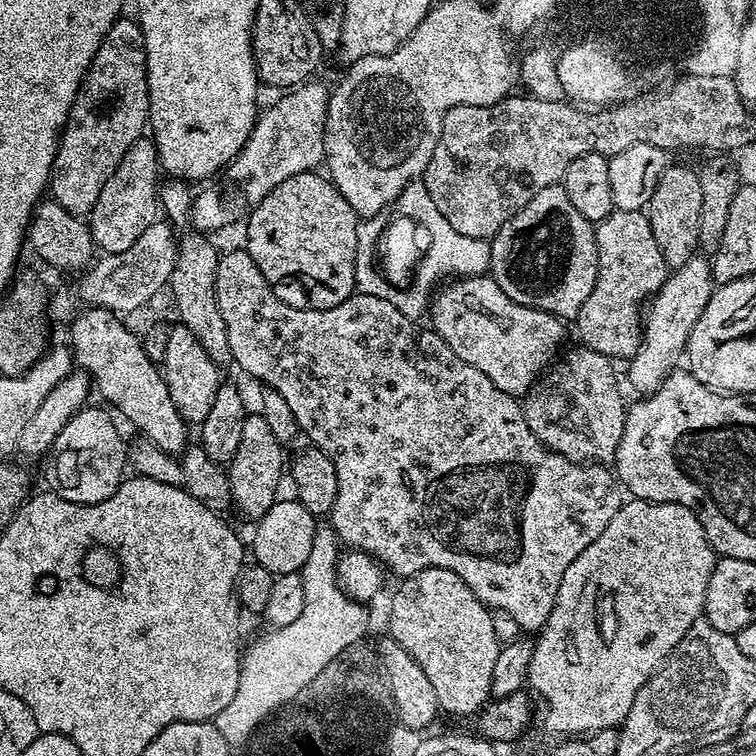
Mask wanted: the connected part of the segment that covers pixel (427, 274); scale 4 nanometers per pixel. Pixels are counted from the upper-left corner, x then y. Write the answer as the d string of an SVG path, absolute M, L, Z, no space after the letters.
M468 238L467 240L460 240L460 256L456 256L456 259L449 258L448 260L442 260L439 255L436 254L419 256L415 259L415 263L408 264L408 268L412 271L414 277L414 283L410 288L412 296L404 296L408 294L397 294L397 288L390 284L389 277L384 272L383 267L376 266L376 268L371 268L370 265L364 263L365 262L357 263L356 266L356 292L359 293L359 295L377 296L383 300L391 300L393 306L398 310L402 310L402 314L413 318L420 318L423 312L425 315L425 313L429 311L434 289L445 278L485 275L485 273L489 271L492 263L492 246L487 240L471 240Z

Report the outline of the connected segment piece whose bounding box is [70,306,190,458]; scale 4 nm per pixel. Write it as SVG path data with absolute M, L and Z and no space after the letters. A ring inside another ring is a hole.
M88 306L77 311L70 321L70 328L72 328L70 347L75 363L91 377L94 377L95 391L96 388L100 391L105 405L113 404L140 431L141 437L152 441L172 457L179 457L190 443L189 425L184 422L182 415L175 408L174 402L171 401L170 390L167 388L163 371L156 362L146 356L146 351L141 344L141 337L137 334L135 336L120 320L123 319L117 313L106 308Z

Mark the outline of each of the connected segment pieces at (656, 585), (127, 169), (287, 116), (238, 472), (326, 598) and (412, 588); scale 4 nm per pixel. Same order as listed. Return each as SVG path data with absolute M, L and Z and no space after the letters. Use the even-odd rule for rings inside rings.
M635 498L629 501L629 504L628 501L621 503L618 514L610 518L610 526L606 526L606 530L602 530L602 534L598 534L598 538L594 538L594 542L590 542L590 546L586 546L586 550L582 550L582 554L578 554L574 562L570 562L562 578L562 586L558 590L554 610L535 637L532 646L527 687L544 699L545 726L552 732L561 732L559 735L564 738L580 738L585 734L623 725L626 714L630 714L630 706L634 706L637 690L659 670L668 655L676 649L678 642L682 642L686 630L690 630L690 626L694 626L694 622L701 619L706 602L706 586L710 586L710 574L718 559L716 551L706 538L706 530L702 530L702 522L698 522L696 513L691 512L686 506L655 504L649 500Z
M136 140L134 146L122 154L122 162L118 162L114 174L106 178L106 186L102 186L102 194L98 194L98 202L94 202L90 213L92 243L101 253L129 250L146 228L158 220L158 185L161 180L162 169L155 140Z
M315 80L307 81L301 85L297 85L296 88L283 93L283 96L280 100L276 101L265 113L264 111L257 117L256 124L252 127L250 138L247 139L247 142L244 143L243 150L240 151L239 155L235 157L227 165L224 171L219 175L217 179L218 184L214 184L206 189L204 189L201 193L198 192L193 197L193 204L191 214L189 216L189 221L191 227L195 231L200 231L205 234L213 234L212 232L216 230L220 230L230 224L234 224L238 221L240 223L245 221L249 214L251 214L254 209L261 204L262 199L266 198L267 194L270 194L272 190L278 185L281 185L282 182L286 181L288 178L292 178L294 174L300 174L308 171L313 171L316 167L321 165L321 162L324 160L324 150L325 150L325 120L328 118L328 97L330 95L330 90L328 86L324 86L318 82L314 82Z
M259 414L245 415L242 422L242 442L238 442L238 454L234 454L232 463L227 465L228 481L232 504L250 522L263 518L268 510L276 503L280 488L280 479L286 476L285 445L274 438L270 425Z
M324 518L317 519L312 553L302 569L306 590L306 606L302 606L302 614L298 614L294 622L269 631L263 643L252 648L243 683L230 702L232 707L226 706L226 710L222 710L215 718L215 726L229 746L242 745L245 732L273 705L292 696L305 681L342 654L344 648L359 645L363 641L360 639L368 628L368 612L364 609L367 607L340 588L336 564L341 553L342 545L336 539L336 531L332 529L331 523Z
M427 568L418 574L399 581L400 589L392 596L392 609L388 612L387 635L413 656L418 666L422 666L426 678L430 678L434 686L435 697L440 703L440 712L449 712L452 716L475 717L480 709L488 703L492 696L492 679L494 678L494 662L498 662L502 643L494 634L493 613L454 574L454 570L445 568Z

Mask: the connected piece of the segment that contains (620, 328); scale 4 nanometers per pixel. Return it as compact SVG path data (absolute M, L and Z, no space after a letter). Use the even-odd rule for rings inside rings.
M614 210L606 219L599 221L595 229L600 269L594 290L590 290L590 298L582 302L582 310L574 318L574 325L580 331L579 343L583 347L607 356L613 362L627 361L636 355L642 343L642 305L667 282L670 269L662 250L658 250L654 230L650 230L650 222L644 212Z

